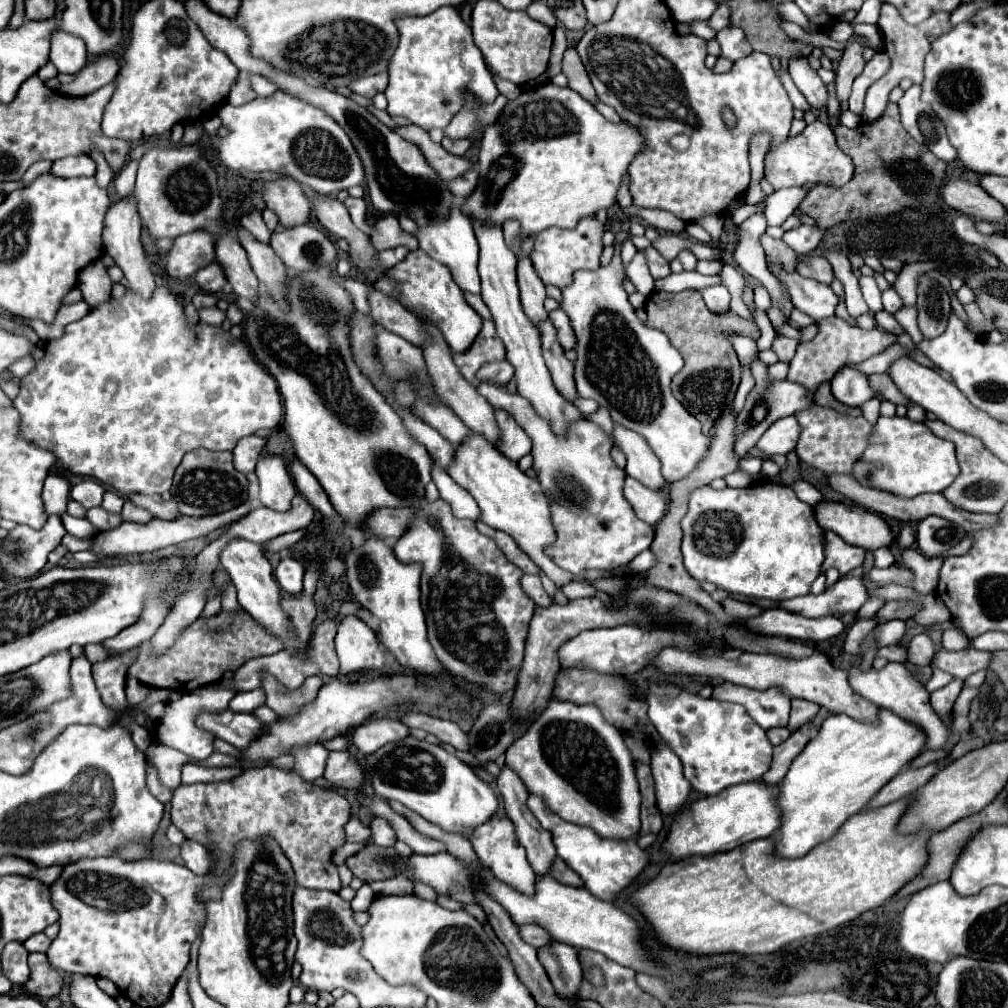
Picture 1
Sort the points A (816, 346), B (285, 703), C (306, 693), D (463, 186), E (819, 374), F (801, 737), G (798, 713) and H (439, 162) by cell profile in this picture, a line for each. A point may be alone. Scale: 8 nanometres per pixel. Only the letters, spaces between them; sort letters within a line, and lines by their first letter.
A E
B C
D
F
G
H

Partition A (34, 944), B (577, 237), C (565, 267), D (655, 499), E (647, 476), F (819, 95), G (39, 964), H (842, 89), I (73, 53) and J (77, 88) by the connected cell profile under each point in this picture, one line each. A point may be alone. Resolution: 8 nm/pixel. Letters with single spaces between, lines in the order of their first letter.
A
B C
D
E
F
G
H
I
J

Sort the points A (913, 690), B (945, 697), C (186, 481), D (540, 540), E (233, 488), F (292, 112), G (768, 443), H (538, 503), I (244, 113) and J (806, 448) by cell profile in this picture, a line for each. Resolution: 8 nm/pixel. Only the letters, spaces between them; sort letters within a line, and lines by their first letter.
A
B
C E
D H
F I
G
J

